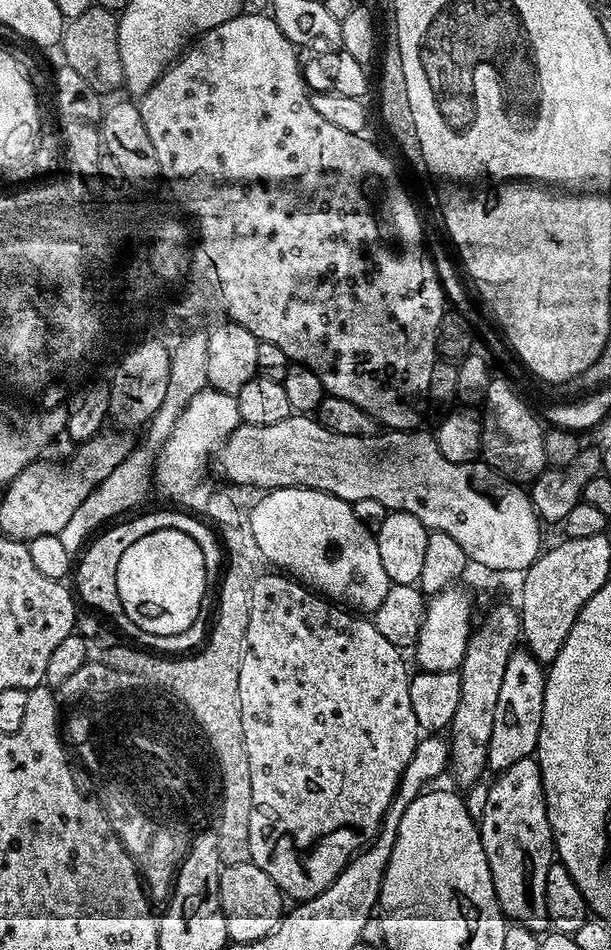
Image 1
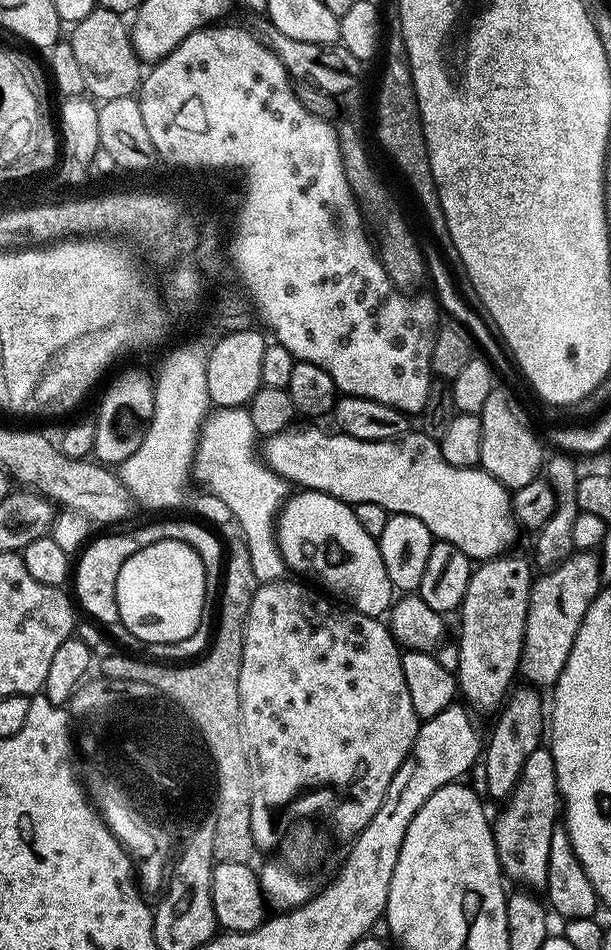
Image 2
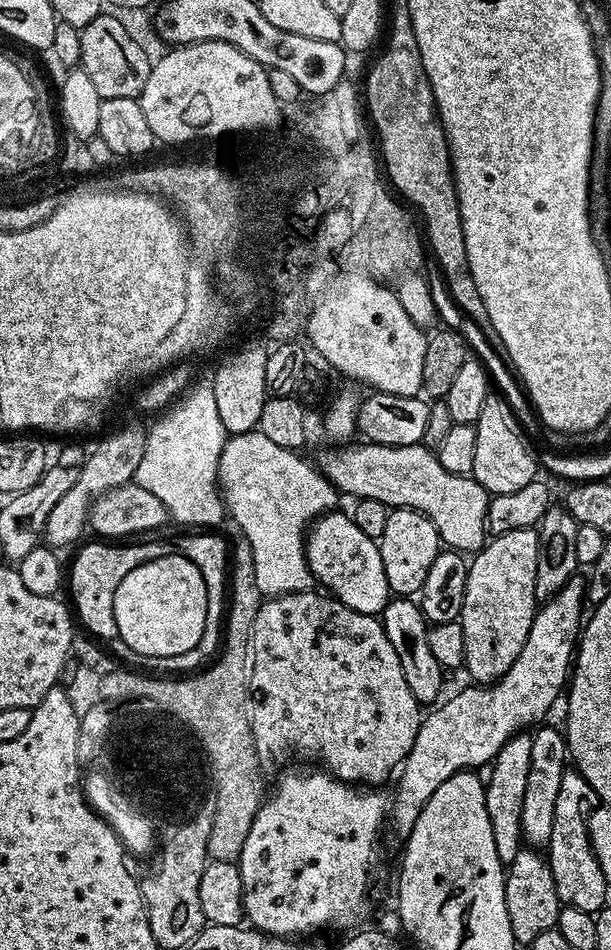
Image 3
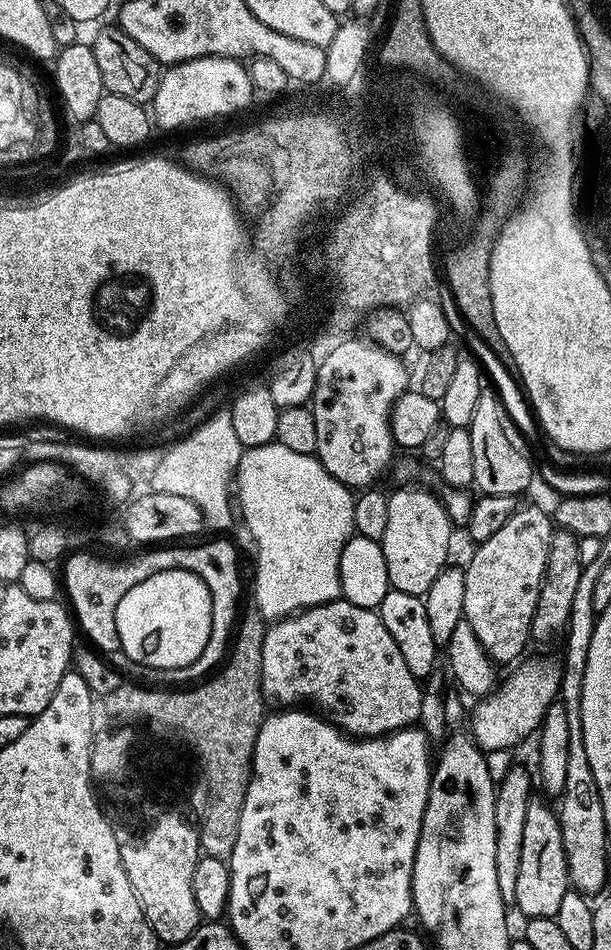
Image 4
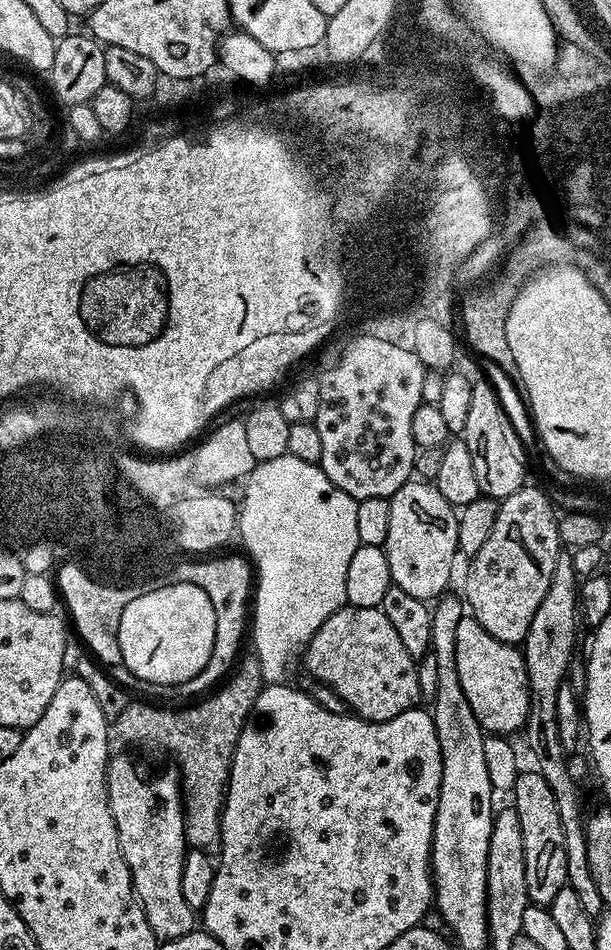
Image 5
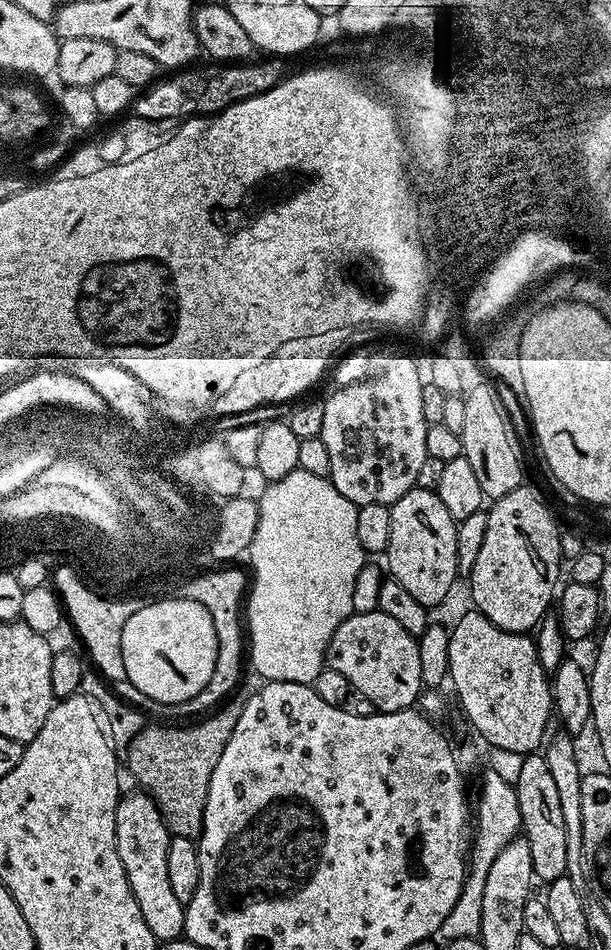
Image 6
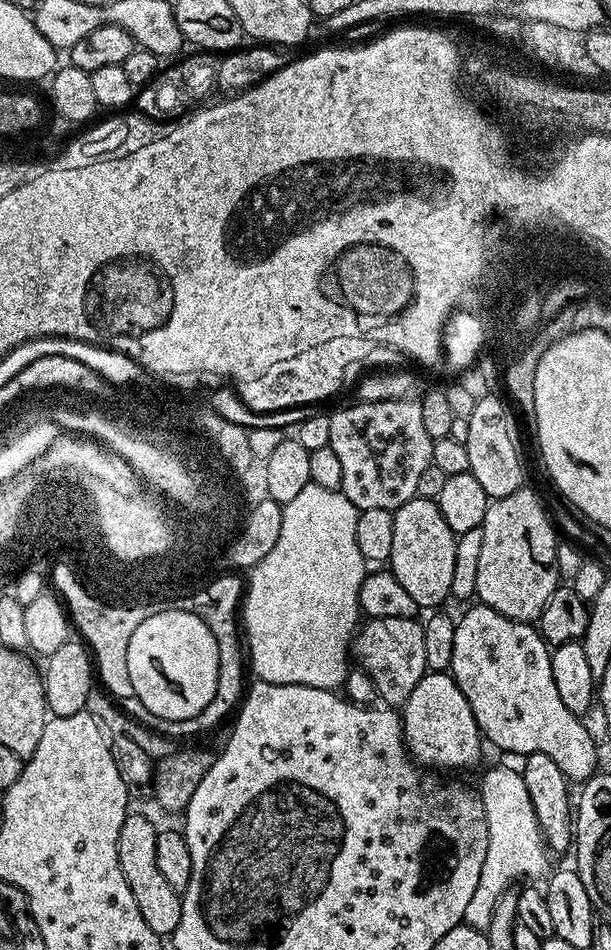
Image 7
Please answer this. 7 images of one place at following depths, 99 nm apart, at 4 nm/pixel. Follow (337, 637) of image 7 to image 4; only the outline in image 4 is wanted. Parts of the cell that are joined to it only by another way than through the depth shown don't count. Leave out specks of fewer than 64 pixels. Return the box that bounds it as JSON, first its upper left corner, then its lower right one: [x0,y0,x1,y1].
[234,443,356,622]

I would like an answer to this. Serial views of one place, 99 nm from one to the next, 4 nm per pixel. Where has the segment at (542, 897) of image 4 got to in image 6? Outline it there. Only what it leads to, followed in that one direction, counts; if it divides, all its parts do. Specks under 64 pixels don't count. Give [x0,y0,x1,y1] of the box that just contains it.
[514,753,567,885]

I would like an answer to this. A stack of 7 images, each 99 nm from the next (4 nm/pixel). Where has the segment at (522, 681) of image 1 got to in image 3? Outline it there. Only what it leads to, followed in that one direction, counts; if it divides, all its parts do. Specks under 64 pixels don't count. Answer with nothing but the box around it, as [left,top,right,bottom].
[486,734,530,865]

